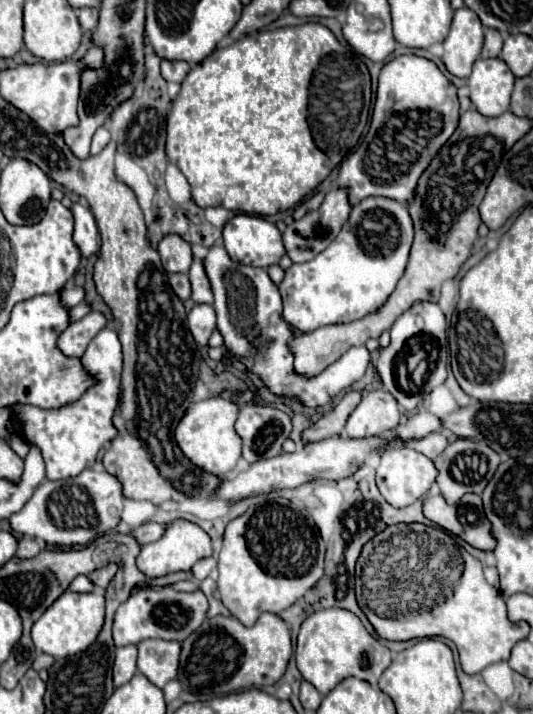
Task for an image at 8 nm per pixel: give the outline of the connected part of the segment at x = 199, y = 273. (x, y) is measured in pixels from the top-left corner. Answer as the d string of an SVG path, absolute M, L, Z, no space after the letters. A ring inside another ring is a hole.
M200 259L192 261L188 277L190 277L190 283L192 283L192 301L194 303L208 303L208 305L212 305L214 297L212 297L210 281L206 277L206 271L204 271L204 265L202 265Z

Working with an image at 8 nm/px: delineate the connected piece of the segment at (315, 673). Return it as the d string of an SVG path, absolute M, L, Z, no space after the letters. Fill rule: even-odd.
M344 609L314 611L300 627L296 641L296 665L302 677L312 683L322 695L330 693L342 679L358 677L376 687L380 675L390 665L392 653L376 641L360 623L360 619Z

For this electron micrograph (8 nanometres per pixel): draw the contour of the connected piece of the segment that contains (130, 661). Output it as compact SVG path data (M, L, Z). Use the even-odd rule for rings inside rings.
M126 645L116 651L112 671L114 671L114 685L116 687L128 683L134 677L134 673L136 673L136 645Z

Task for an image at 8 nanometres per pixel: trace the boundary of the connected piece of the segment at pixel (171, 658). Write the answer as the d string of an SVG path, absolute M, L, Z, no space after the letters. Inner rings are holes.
M144 639L138 643L138 671L148 677L150 683L156 687L164 687L170 679L176 679L178 671L178 657L180 657L180 643L164 641L164 639Z

